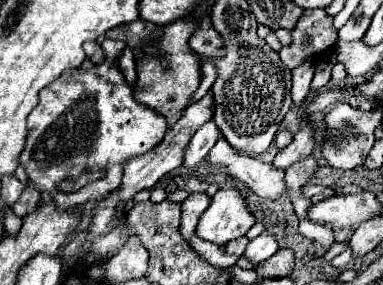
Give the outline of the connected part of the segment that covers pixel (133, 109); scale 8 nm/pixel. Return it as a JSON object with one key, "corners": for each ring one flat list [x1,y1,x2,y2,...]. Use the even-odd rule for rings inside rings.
{"corners":[[105,39,101,43,105,51,105,61,97,63,93,69,83,71,83,69,67,69,57,81,47,85,45,89,39,91,39,105,33,109,33,113,27,119,29,127,29,137,27,145,19,157,19,163,25,165,25,171,29,179,37,185,39,191,47,191,55,195,55,203,59,207,93,207,101,199,105,199,111,191,115,191,121,185,123,177,123,165,137,155,145,155,151,149,155,149,157,143,163,141,165,135,165,119,157,115,155,111,135,103,133,99,133,89,125,81,123,73,117,67,117,57,121,55,125,43,123,41,113,41],[83,171,107,171,105,179,99,179,95,183,89,183,77,193,57,193,55,187,61,183,65,177,73,179,79,177]]}

